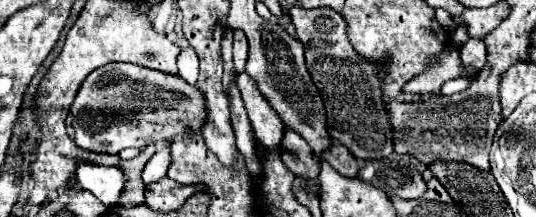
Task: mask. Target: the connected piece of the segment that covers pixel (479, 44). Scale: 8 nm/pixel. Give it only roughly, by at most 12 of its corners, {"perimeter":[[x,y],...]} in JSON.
{"perimeter":[[483,40],[463,44],[463,64],[469,70],[485,66],[487,48]]}

